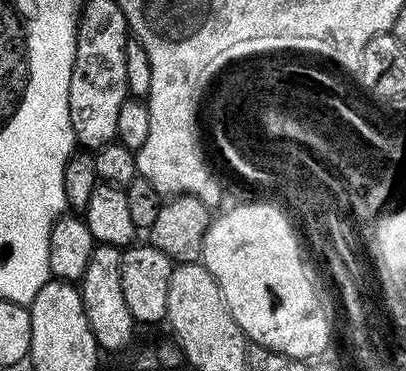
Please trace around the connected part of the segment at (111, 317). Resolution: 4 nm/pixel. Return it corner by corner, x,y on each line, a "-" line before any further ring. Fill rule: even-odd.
101,244
95,247
89,258
89,266
85,268
83,279
77,287
81,294
81,302
85,306
85,318
89,318
89,330
93,330
93,338
104,353
119,352
131,344
137,325
133,314
129,314
129,305
125,302
121,291
121,251
118,248

